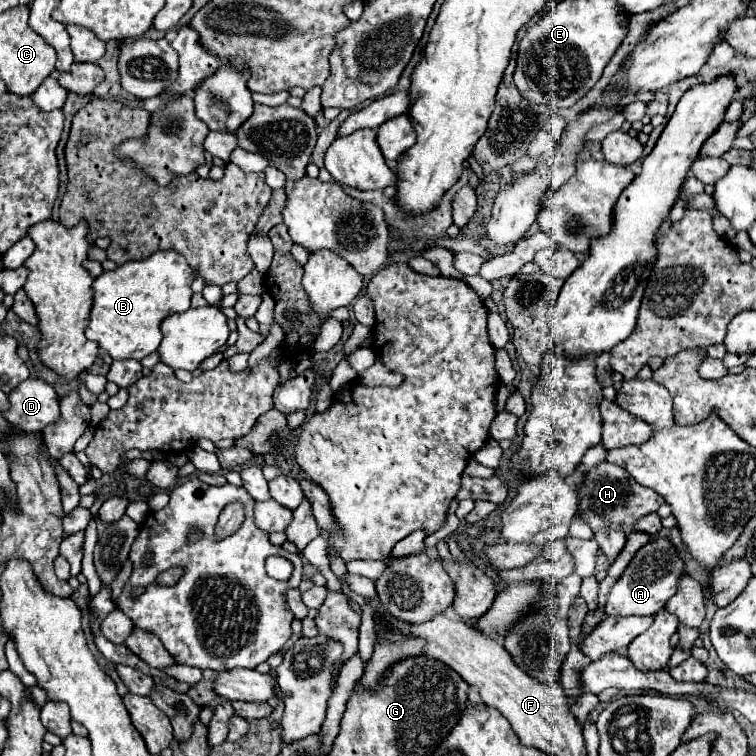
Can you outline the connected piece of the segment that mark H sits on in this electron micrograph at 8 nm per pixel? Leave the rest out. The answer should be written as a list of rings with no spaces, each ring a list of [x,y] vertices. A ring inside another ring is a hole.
[[[610,462],[598,464],[586,476],[584,488],[578,494],[580,494],[580,508],[584,510],[582,518],[590,524],[592,530],[614,526],[614,528],[622,528],[626,532],[632,532],[634,520],[638,520],[650,512],[656,512],[664,504],[664,498],[658,492],[640,486],[638,482],[634,482],[630,478],[630,474],[624,468],[610,464]]]

